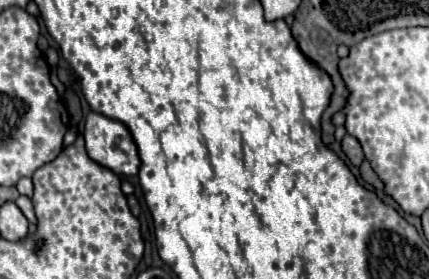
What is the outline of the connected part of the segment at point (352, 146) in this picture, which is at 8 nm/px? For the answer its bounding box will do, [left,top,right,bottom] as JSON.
[342,134,364,166]

